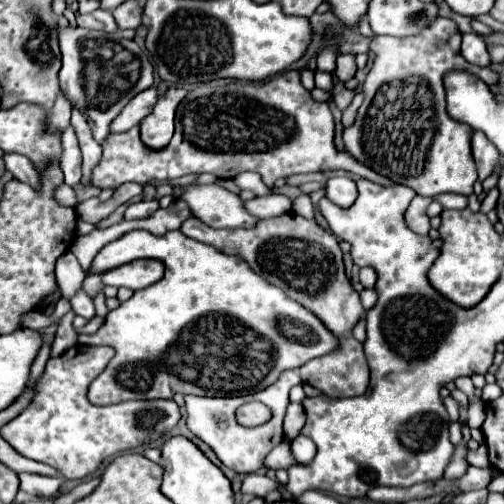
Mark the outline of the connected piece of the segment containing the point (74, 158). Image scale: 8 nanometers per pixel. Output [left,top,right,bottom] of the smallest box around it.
[60,127,82,187]

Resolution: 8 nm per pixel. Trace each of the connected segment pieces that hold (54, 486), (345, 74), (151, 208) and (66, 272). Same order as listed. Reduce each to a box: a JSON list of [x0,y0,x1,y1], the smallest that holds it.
[[20,473,60,497],[334,55,356,81],[126,199,158,219],[56,251,84,299]]

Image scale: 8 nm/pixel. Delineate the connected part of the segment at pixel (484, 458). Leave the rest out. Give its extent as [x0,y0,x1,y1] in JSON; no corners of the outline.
[468,444,490,469]

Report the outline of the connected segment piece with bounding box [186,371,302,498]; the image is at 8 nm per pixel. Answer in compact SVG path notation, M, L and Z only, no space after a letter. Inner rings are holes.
M284 371L280 375L280 379L266 391L260 393L252 393L252 395L244 395L244 397L226 397L226 399L210 399L210 397L196 397L196 395L186 395L186 413L188 413L188 429L200 437L204 443L208 443L212 447L212 451L218 455L218 459L232 471L236 473L251 473L246 475L242 482L241 491L244 494L253 494L256 497L264 498L270 491L276 491L278 483L270 479L266 475L254 473L258 469L264 467L264 459L266 455L280 443L282 439L282 417L284 411L288 407L288 393L294 385L302 383L296 371ZM248 401L266 401L264 405L268 405L272 409L272 419L260 427L242 427L238 425L234 413L240 405L248 403Z

